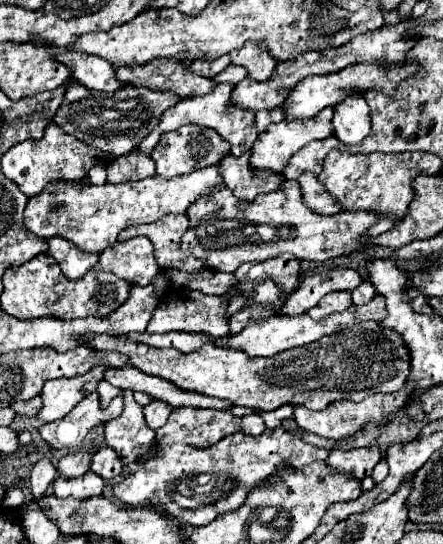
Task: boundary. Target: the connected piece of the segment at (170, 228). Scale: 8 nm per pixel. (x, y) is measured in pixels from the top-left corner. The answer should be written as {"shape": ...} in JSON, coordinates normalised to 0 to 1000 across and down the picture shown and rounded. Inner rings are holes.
{"shape":[[[381,393],[359,401],[359,408],[296,415],[269,430],[269,441],[291,441],[305,434],[332,434],[350,452],[350,478],[363,493],[400,493],[413,500],[449,500],[454,482],[440,478],[440,489],[422,489],[427,471],[404,460],[404,441],[427,415],[418,393]]]}

